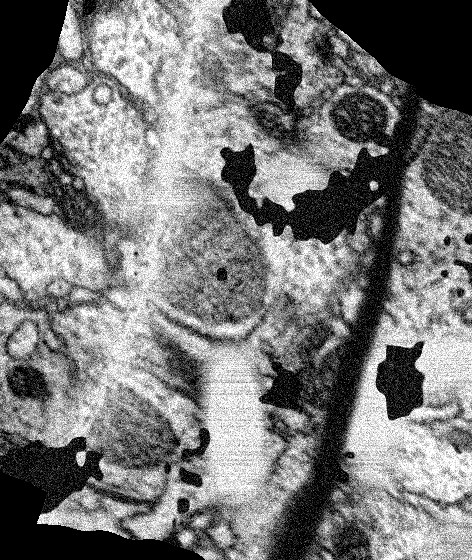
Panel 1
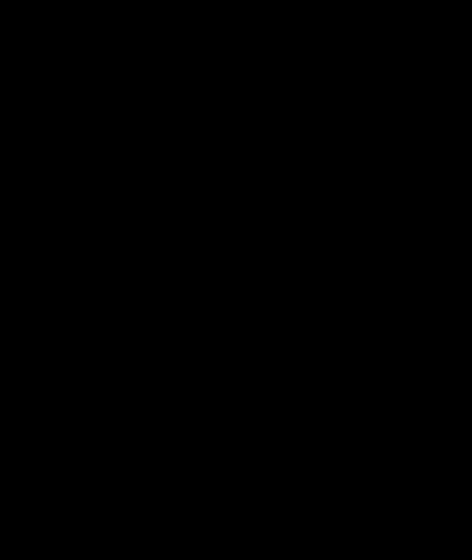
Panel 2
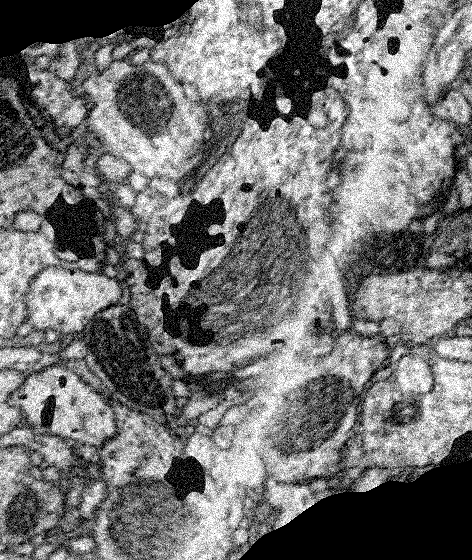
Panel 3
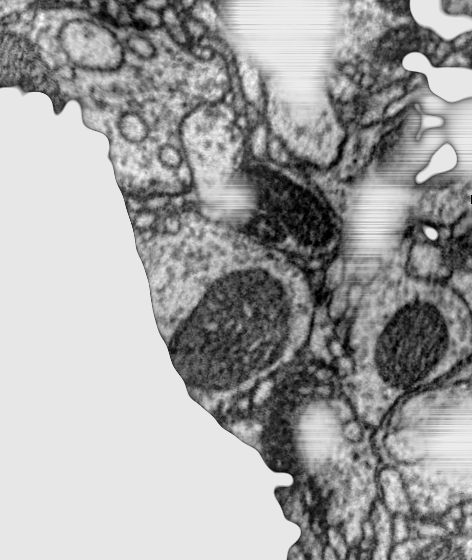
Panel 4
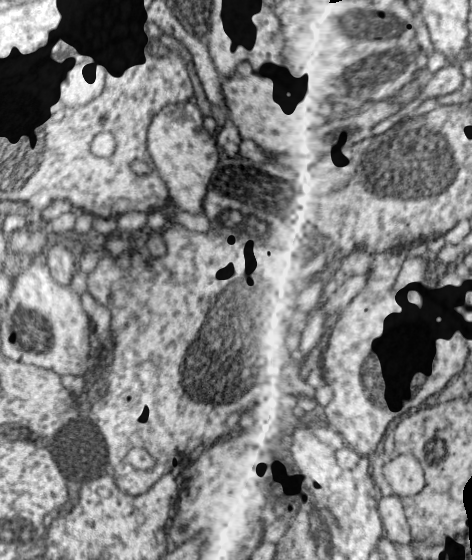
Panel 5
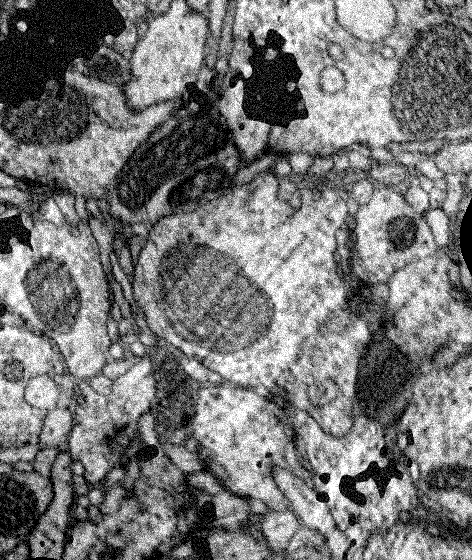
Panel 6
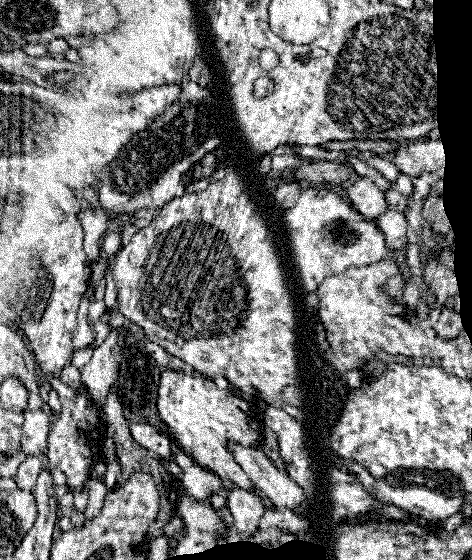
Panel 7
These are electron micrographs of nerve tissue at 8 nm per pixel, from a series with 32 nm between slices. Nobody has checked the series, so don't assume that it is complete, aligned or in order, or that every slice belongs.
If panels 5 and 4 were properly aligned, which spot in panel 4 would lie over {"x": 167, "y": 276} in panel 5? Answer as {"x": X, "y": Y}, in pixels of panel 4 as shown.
{"x": 174, "y": 252}

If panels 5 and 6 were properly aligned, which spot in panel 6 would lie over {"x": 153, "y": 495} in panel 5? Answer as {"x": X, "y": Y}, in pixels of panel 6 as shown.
{"x": 319, "y": 433}

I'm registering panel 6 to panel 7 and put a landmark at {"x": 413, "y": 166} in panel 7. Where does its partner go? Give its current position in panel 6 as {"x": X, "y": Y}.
{"x": 451, "y": 166}

